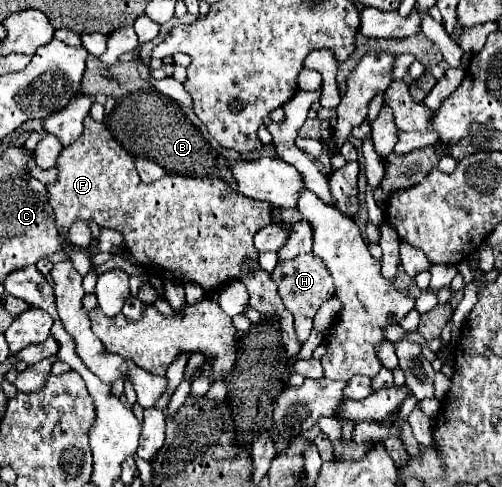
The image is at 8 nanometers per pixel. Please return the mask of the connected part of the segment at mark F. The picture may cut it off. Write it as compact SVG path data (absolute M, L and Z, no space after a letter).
M90 115L84 119L84 133L80 139L62 149L58 169L60 177L48 187L48 197L60 231L68 233L72 221L78 217L84 221L94 219L100 227L118 229L124 235L126 249L136 263L164 281L194 281L206 291L218 289L222 283L240 275L240 263L246 257L258 257L252 237L258 229L270 223L270 203L240 197L240 193L232 191L230 185L220 179L194 179L192 183L190 177L174 174L165 175L154 183L142 183L128 151L116 143L110 131L102 123L96 123Z

